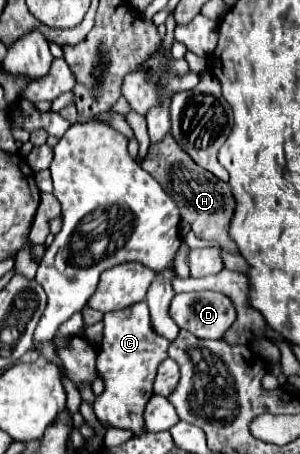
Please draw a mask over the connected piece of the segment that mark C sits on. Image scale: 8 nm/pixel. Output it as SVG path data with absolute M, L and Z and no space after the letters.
M145 300L137 302L137 306L127 306L125 310L107 312L103 324L105 330L97 356L97 370L103 376L105 390L101 396L95 398L95 416L101 422L109 422L111 428L131 430L133 436L145 434L145 402L149 402L149 398L153 396L153 380L159 362L167 358L169 340L153 334Z

